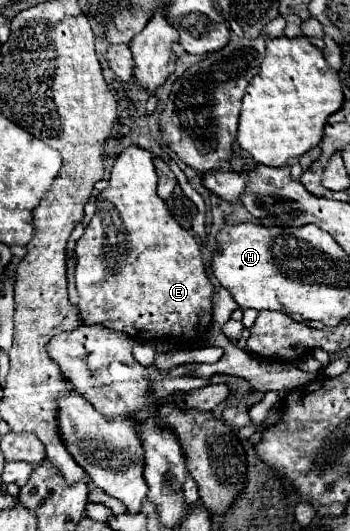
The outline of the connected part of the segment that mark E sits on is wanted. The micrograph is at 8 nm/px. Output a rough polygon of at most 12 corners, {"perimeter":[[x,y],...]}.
{"perimeter":[[130,146],[76,242],[84,324],[202,338],[198,242]]}

